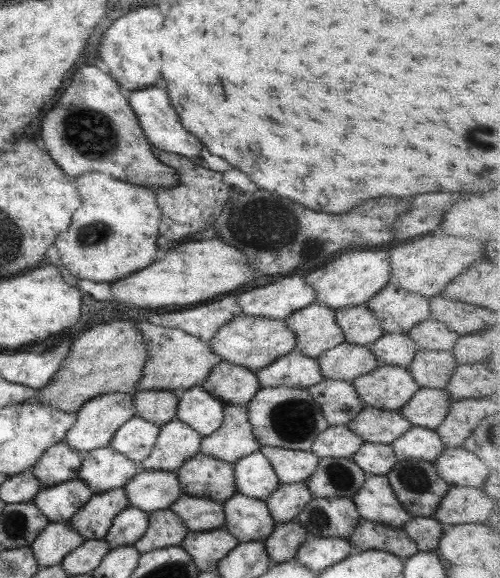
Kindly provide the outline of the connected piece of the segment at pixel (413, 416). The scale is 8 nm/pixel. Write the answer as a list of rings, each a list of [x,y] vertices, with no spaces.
[[[419,388],[402,408],[398,408],[398,413],[410,422],[410,426],[434,431],[448,414],[450,402],[444,389]]]

